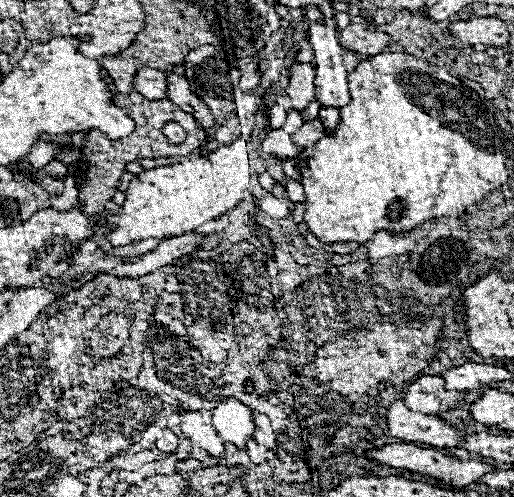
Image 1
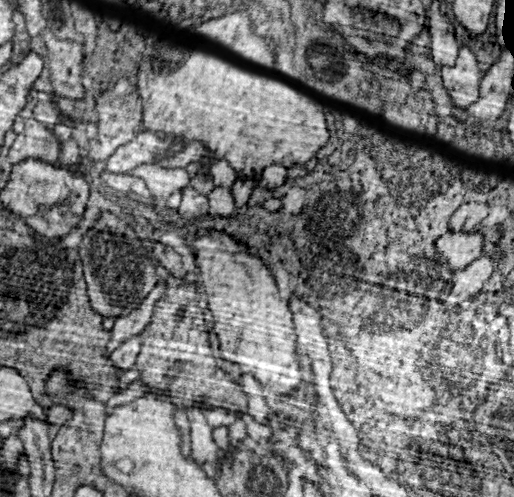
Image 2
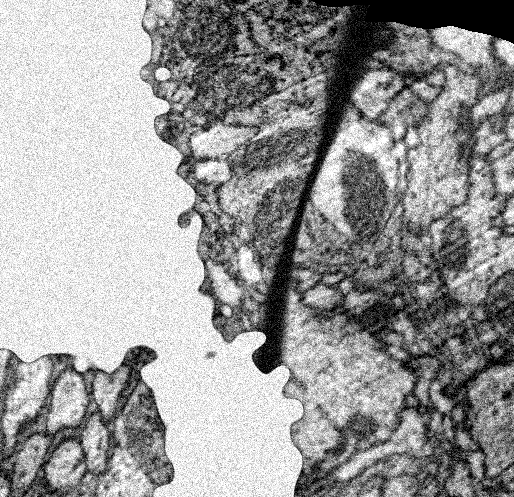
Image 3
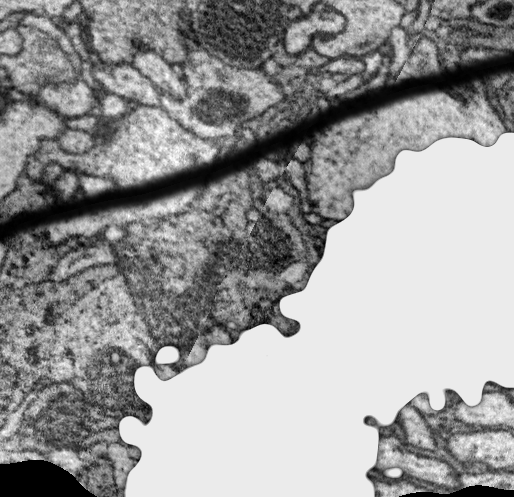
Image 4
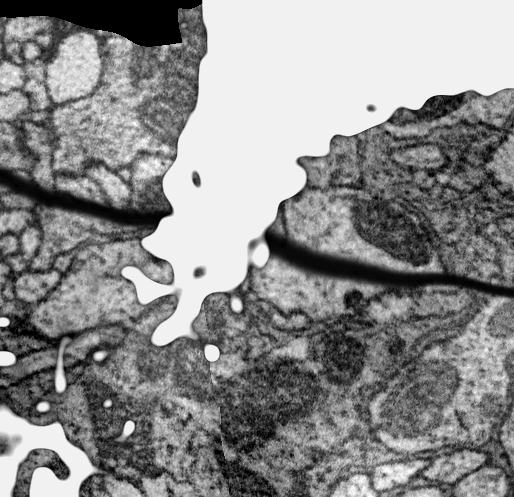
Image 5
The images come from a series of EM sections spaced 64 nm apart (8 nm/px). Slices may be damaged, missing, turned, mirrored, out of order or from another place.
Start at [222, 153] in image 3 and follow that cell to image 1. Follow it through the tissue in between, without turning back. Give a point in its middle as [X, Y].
[199, 426]

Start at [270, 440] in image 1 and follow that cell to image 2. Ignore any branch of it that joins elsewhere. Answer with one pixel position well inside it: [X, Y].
[467, 215]

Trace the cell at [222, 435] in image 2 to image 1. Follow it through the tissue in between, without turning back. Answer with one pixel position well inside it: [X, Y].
[56, 171]

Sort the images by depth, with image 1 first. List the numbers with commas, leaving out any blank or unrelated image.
1, 2, 5, 4, 3

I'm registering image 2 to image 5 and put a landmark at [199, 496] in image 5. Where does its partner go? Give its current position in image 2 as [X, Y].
[453, 215]

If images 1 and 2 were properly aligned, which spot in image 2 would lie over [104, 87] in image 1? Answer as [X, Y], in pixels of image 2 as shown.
[138, 390]

